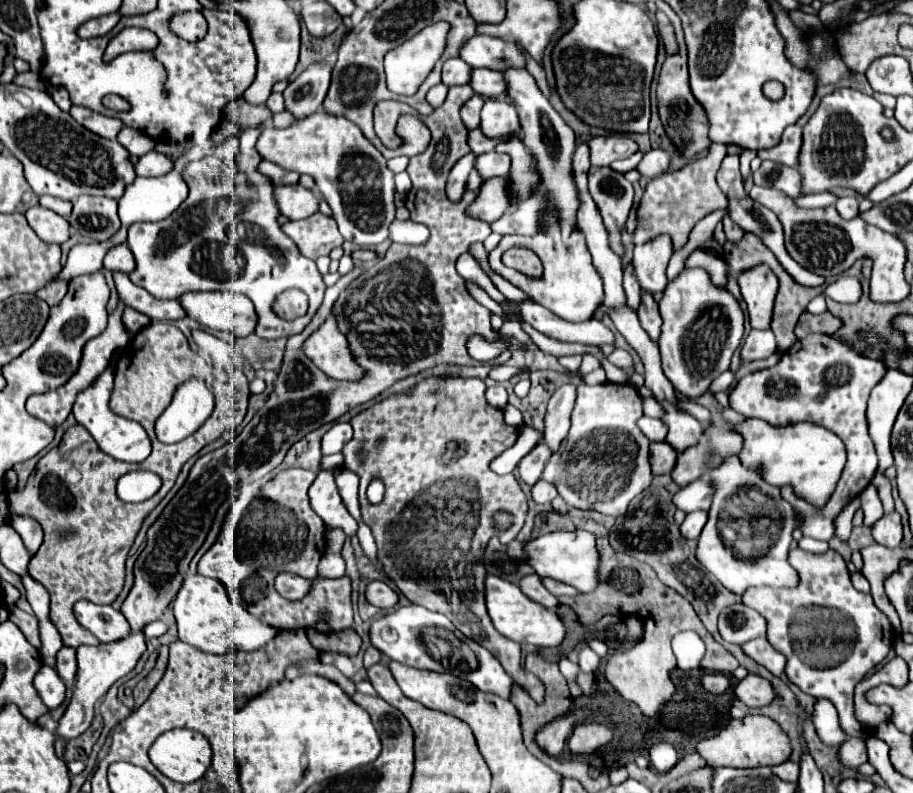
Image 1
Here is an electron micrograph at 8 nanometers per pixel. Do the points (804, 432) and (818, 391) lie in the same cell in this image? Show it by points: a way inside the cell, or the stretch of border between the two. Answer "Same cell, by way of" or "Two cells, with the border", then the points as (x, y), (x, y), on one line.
Two cells, with the border (766, 422), (775, 427), (786, 427), (787, 425), (794, 425), (800, 422), (814, 423), (836, 433), (843, 443)

